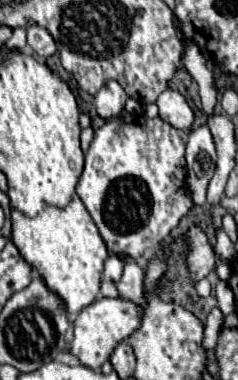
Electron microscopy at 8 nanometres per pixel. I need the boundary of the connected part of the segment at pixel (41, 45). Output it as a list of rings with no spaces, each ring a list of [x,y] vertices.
[[[30,25],[26,29],[26,35],[28,35],[28,45],[34,49],[36,55],[40,57],[50,57],[56,53],[56,43],[52,39],[52,35],[40,27],[40,25]]]

